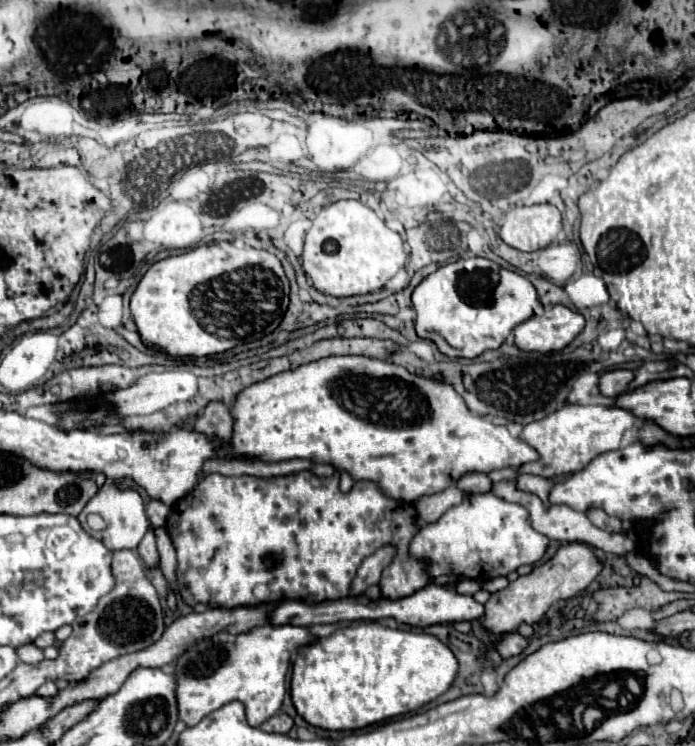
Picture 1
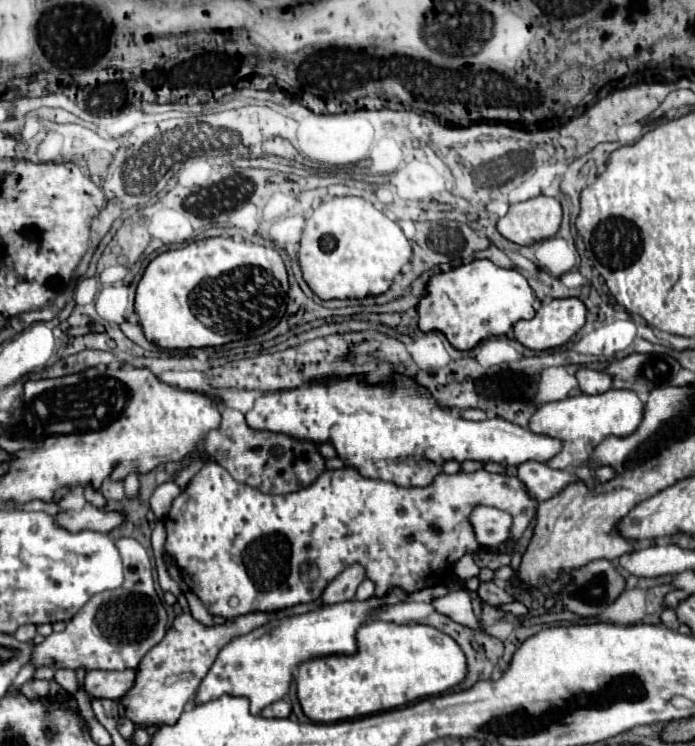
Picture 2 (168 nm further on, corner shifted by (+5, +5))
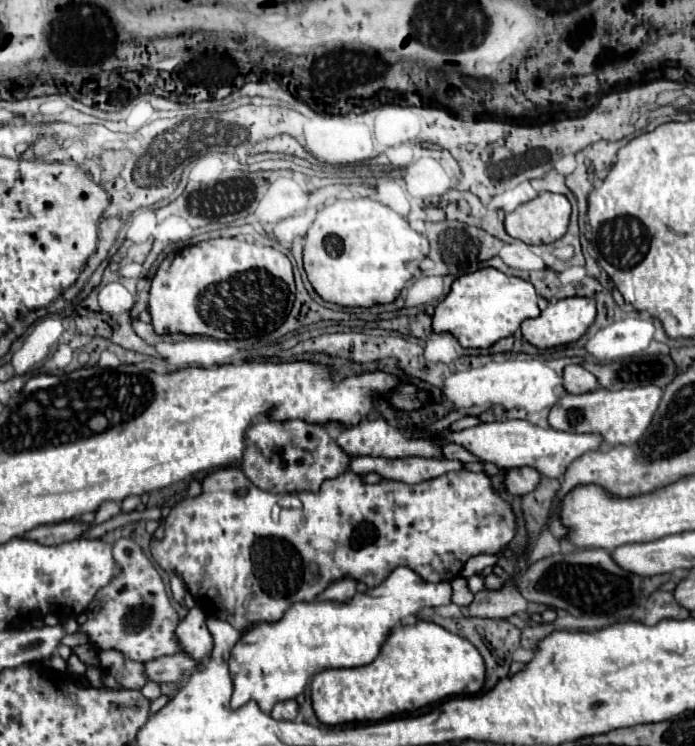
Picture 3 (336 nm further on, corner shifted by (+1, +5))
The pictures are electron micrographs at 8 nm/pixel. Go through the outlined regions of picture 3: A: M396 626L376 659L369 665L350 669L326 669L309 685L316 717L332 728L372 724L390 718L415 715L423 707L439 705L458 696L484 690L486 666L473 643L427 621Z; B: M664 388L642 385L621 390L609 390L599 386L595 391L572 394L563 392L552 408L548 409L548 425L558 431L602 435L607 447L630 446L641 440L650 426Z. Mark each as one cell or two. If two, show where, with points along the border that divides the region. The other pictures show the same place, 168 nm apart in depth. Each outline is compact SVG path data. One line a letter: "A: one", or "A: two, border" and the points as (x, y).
A: one
B: one

